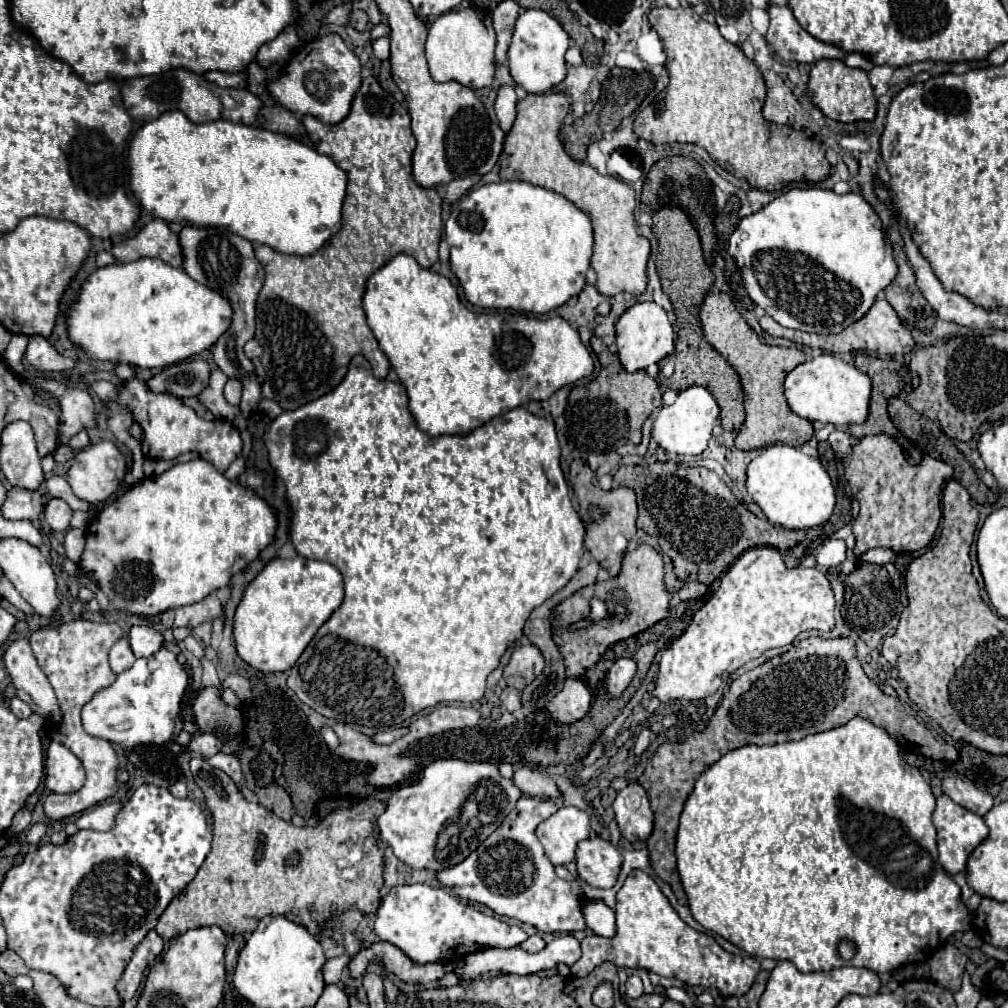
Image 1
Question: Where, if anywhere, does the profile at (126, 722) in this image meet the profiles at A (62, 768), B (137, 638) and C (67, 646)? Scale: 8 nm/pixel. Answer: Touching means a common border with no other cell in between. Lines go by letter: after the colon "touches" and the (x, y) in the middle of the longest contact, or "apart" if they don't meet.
A: apart
B: touches (151, 655)
C: touches (81, 711)

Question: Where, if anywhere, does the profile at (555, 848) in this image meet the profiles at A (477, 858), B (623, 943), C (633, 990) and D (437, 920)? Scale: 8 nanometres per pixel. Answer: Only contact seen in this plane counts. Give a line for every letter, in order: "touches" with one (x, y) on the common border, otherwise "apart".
A: touches (539, 839)
B: apart
C: apart
D: apart

